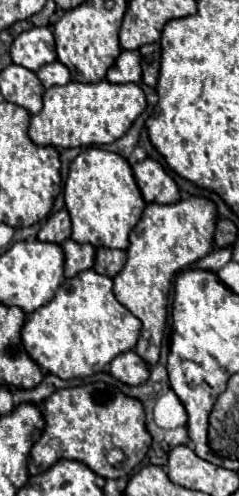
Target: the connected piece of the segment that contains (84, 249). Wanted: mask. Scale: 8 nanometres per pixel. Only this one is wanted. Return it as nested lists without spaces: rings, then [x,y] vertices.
[[[67,239],[65,243],[61,243],[61,249],[65,253],[65,277],[67,279],[93,267],[95,249],[91,245],[87,245],[87,243],[79,245],[73,239]]]

